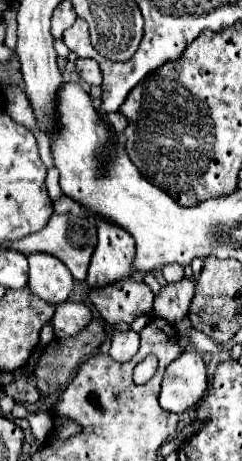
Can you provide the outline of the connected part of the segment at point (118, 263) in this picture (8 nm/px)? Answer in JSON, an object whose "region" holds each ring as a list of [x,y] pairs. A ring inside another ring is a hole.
{"region":[[[92,215],[92,219],[98,225],[98,245],[86,277],[88,287],[98,289],[136,275],[134,239],[130,239],[130,235],[122,227],[112,225],[104,217]]]}

